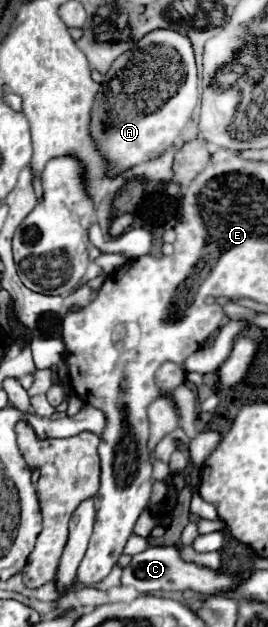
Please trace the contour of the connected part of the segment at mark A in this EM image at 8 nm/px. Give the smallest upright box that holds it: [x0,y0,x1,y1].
[90,29,198,177]

